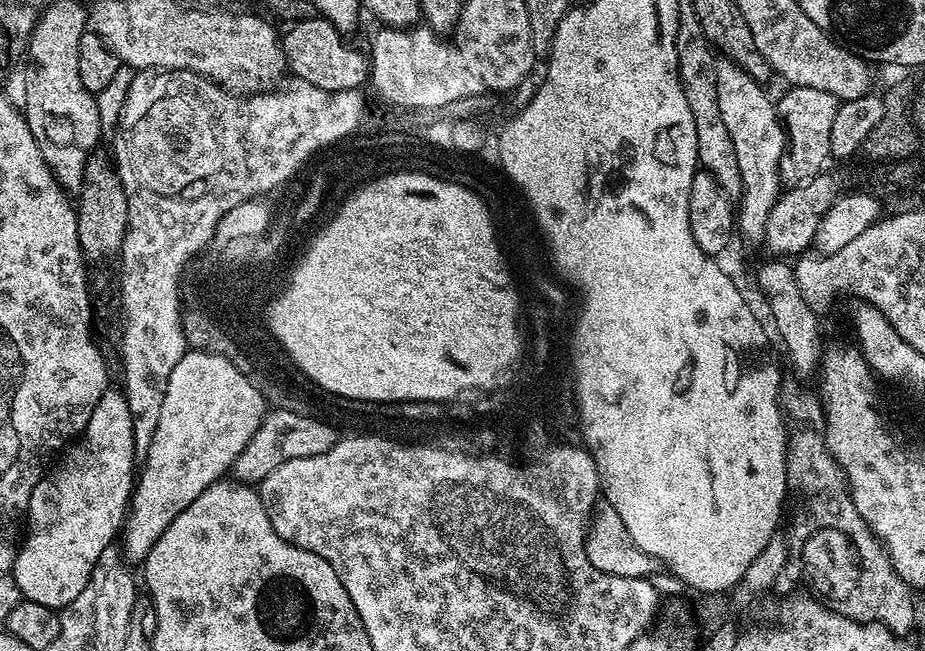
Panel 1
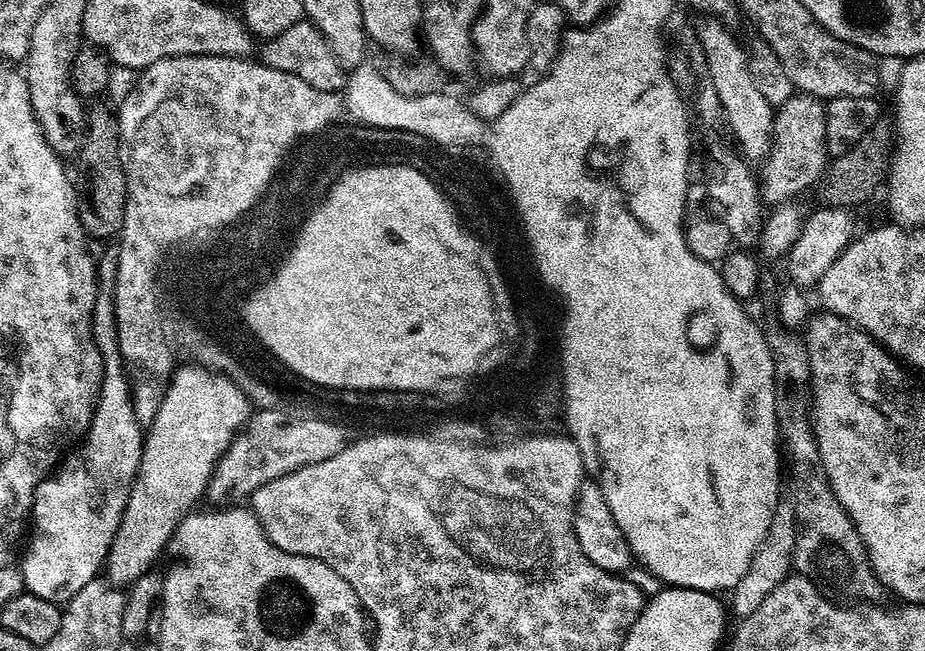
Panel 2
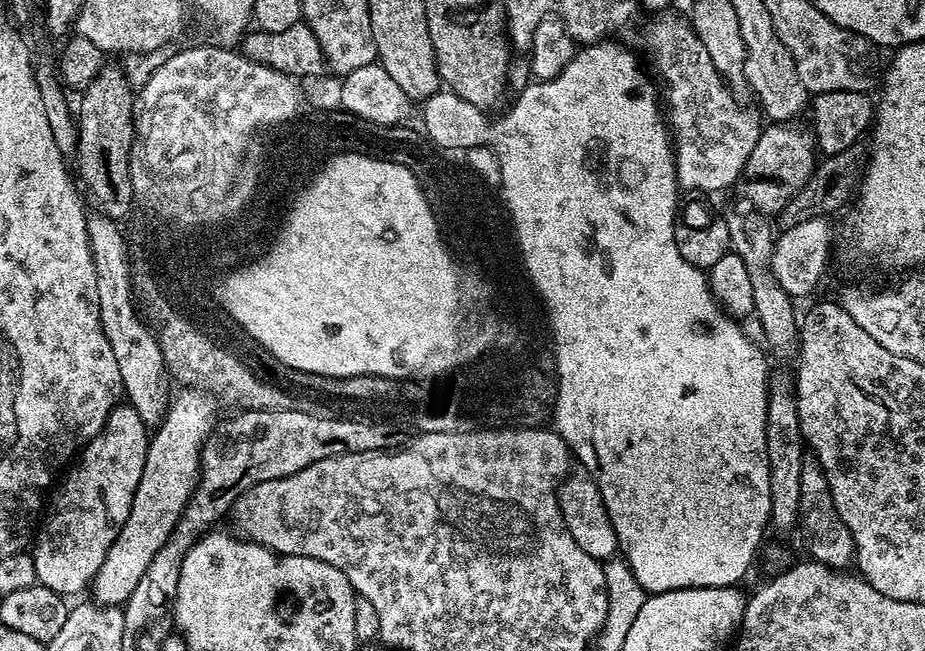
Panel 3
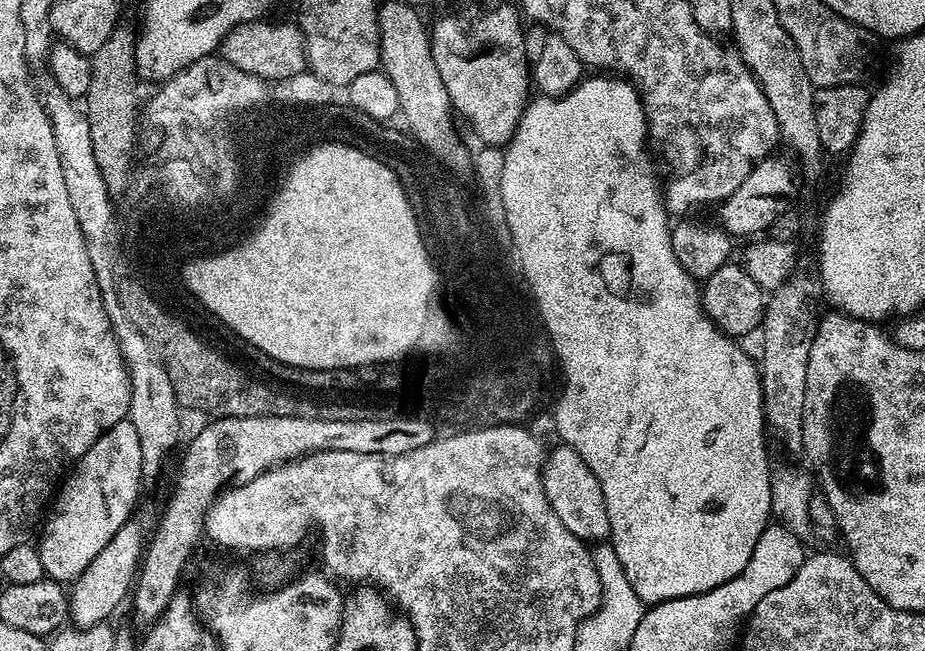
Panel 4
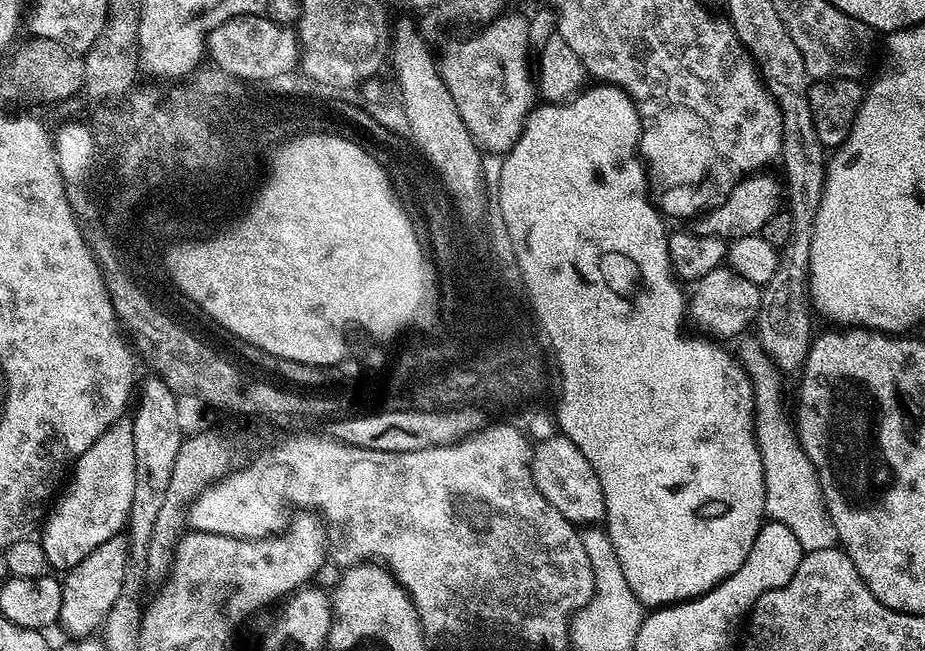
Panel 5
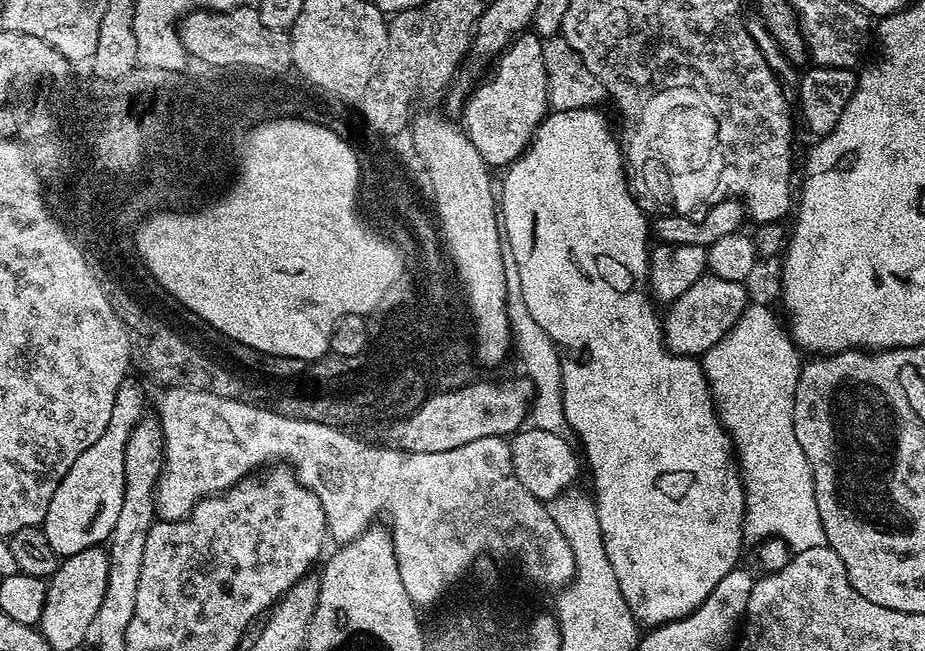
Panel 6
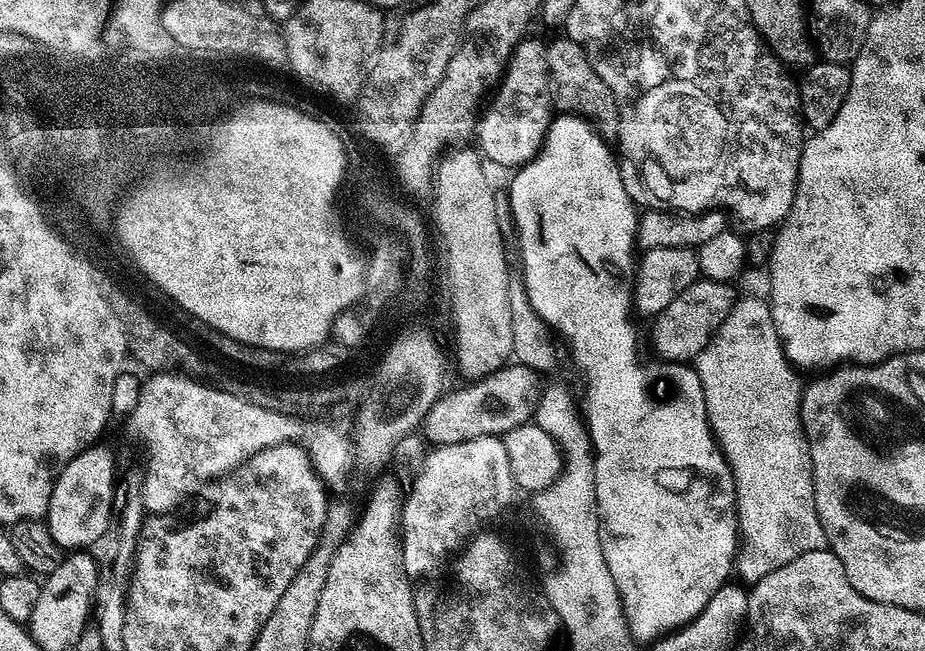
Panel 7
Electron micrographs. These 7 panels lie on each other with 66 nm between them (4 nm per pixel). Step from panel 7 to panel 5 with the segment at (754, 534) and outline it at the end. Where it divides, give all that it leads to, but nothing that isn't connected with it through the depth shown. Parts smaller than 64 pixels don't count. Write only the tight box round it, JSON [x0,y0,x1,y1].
[739,338,837,553]

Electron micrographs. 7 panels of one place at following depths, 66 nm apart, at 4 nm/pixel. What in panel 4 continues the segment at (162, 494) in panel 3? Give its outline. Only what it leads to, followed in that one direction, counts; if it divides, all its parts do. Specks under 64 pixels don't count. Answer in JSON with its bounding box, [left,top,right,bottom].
[68,522,146,628]

